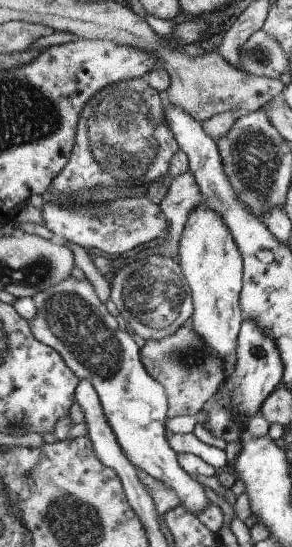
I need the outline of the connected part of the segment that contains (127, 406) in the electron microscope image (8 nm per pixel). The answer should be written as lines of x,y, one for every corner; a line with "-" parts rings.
67,275
63,281
47,287
47,289
37,291
31,299
35,304
35,317
28,322
31,335
35,337
35,341
54,349
78,381
91,383
97,394
103,415
124,456
131,462
131,465
144,471
148,476
160,481
166,488
173,491
179,497
180,506
187,513
195,516
199,511
203,511
209,503
204,493
204,487
179,467
176,453
169,449
166,440
164,423
167,420
167,402
163,386
147,375
141,359
139,359
139,350
135,341
127,332
118,329
115,317
99,301
91,283
85,277
78,280
72,275

